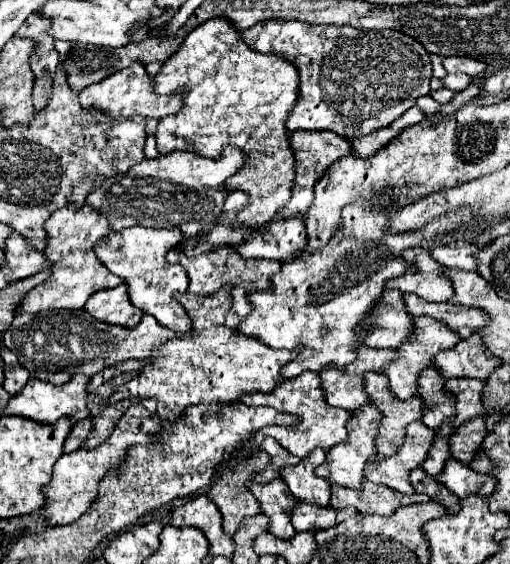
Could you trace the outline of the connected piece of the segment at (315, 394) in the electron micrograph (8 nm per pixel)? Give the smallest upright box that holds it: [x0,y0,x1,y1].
[241,371,349,459]

